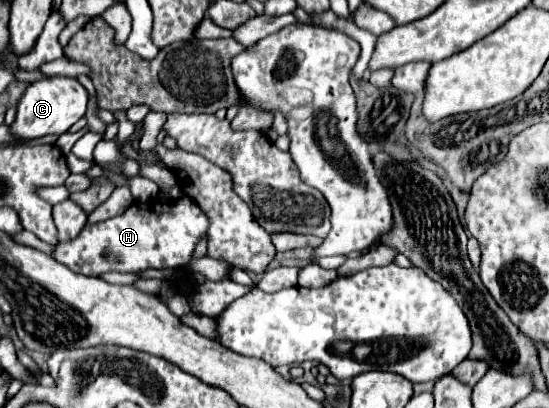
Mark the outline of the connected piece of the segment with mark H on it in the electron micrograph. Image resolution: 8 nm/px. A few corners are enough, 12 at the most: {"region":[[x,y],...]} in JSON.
{"region":[[188,197],[134,203],[52,257],[74,273],[179,268],[208,235]]}

